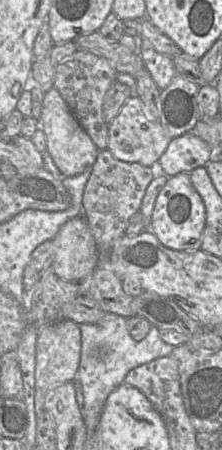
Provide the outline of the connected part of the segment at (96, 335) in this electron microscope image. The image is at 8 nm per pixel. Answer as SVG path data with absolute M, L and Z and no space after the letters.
M106 313L95 324L80 324L82 348L76 380L83 390L82 418L88 432L98 430L106 399L115 388L124 383L125 377L132 369L155 359L170 356L175 348L161 339L160 329L155 326L151 327L142 341L135 341L129 334L127 319Z

